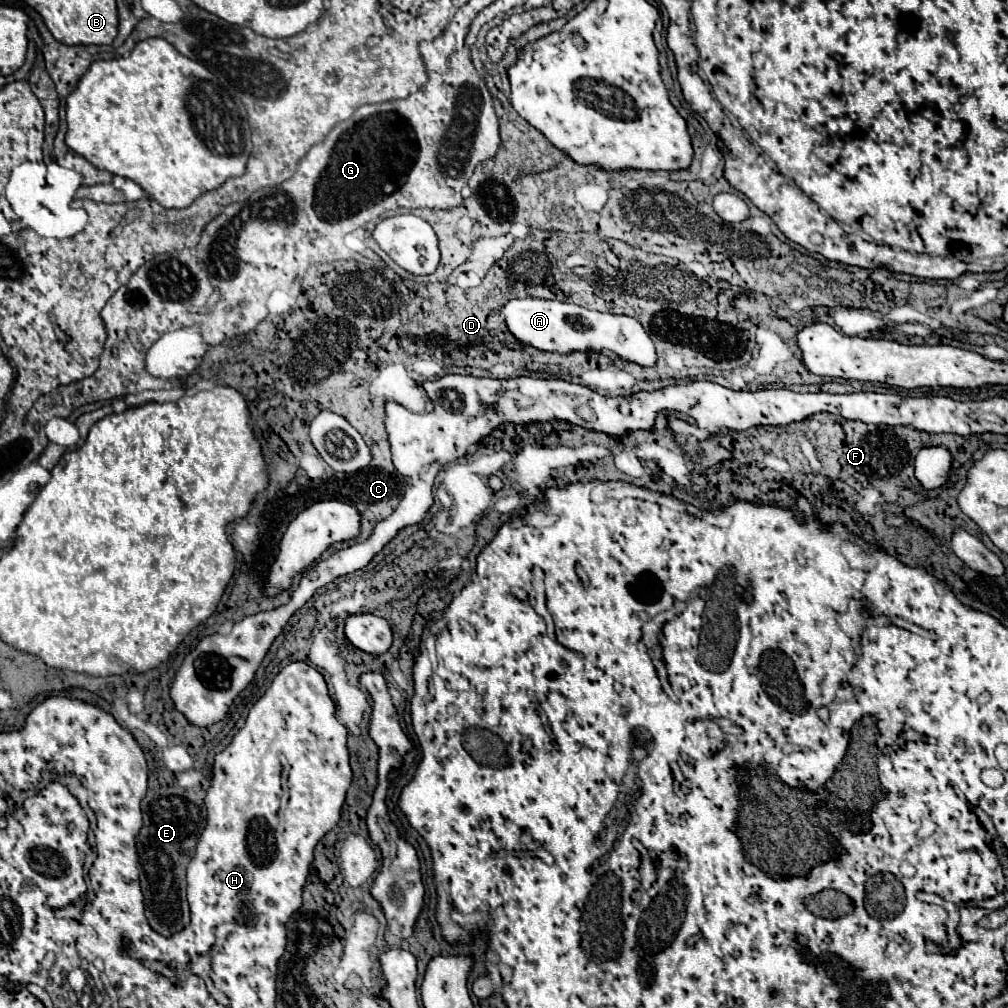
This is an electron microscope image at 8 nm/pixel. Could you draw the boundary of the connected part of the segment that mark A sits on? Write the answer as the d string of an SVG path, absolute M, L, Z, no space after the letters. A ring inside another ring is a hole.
M511 299L501 309L509 331L515 335L517 341L531 345L539 351L551 353L573 353L573 351L611 351L625 361L633 361L641 367L655 367L657 351L655 343L643 329L643 325L627 315L613 315L613 313L599 313L589 311L585 307L561 301L547 301L547 299Z

